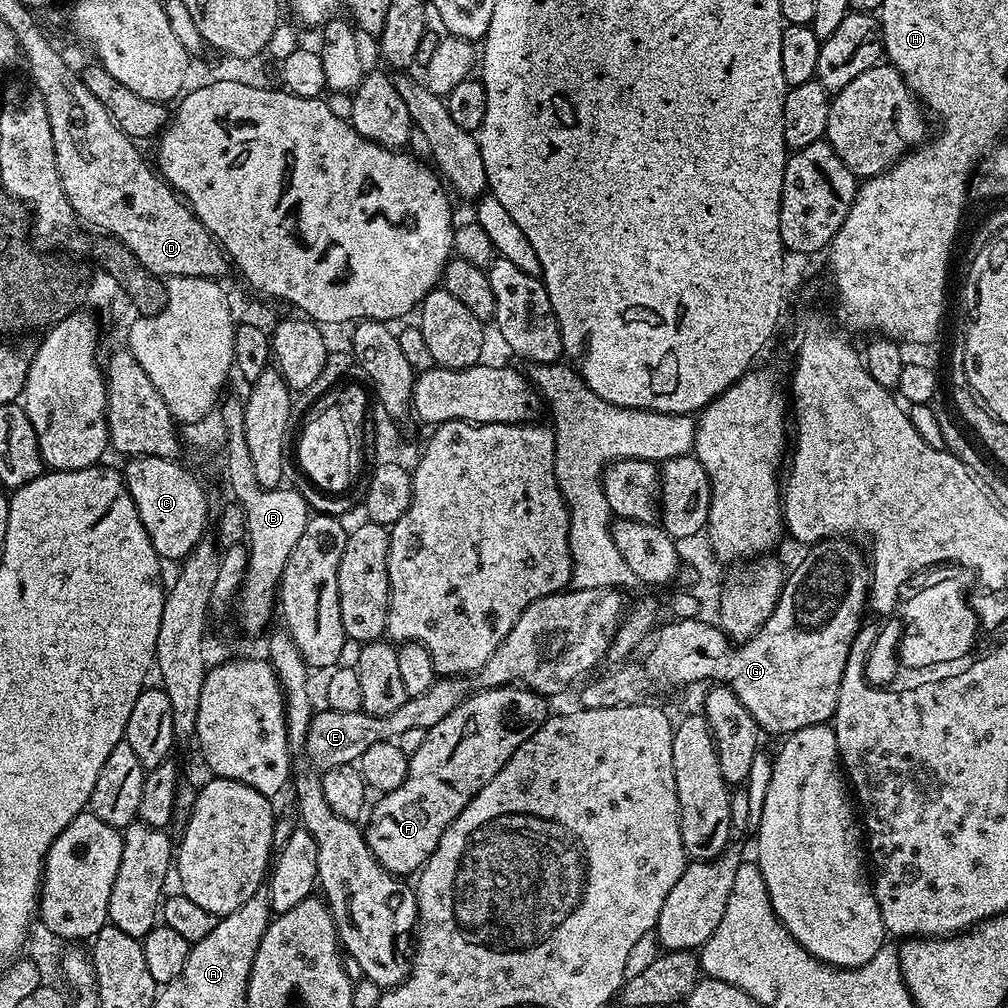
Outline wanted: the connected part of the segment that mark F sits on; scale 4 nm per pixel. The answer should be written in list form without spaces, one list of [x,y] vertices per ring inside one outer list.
[[[524,686],[480,690],[477,696],[469,695],[453,712],[446,714],[442,722],[423,733],[424,741],[417,746],[416,753],[411,753],[406,782],[402,782],[398,790],[383,793],[377,799],[380,801],[371,805],[370,815],[367,817],[366,837],[369,849],[385,870],[401,878],[408,878],[411,872],[419,873],[440,845],[442,834],[456,821],[460,811],[494,779],[502,766],[506,766],[514,750],[518,750],[524,740],[539,730],[545,718],[541,715],[540,704],[536,704],[536,700],[526,694],[527,690]]]

